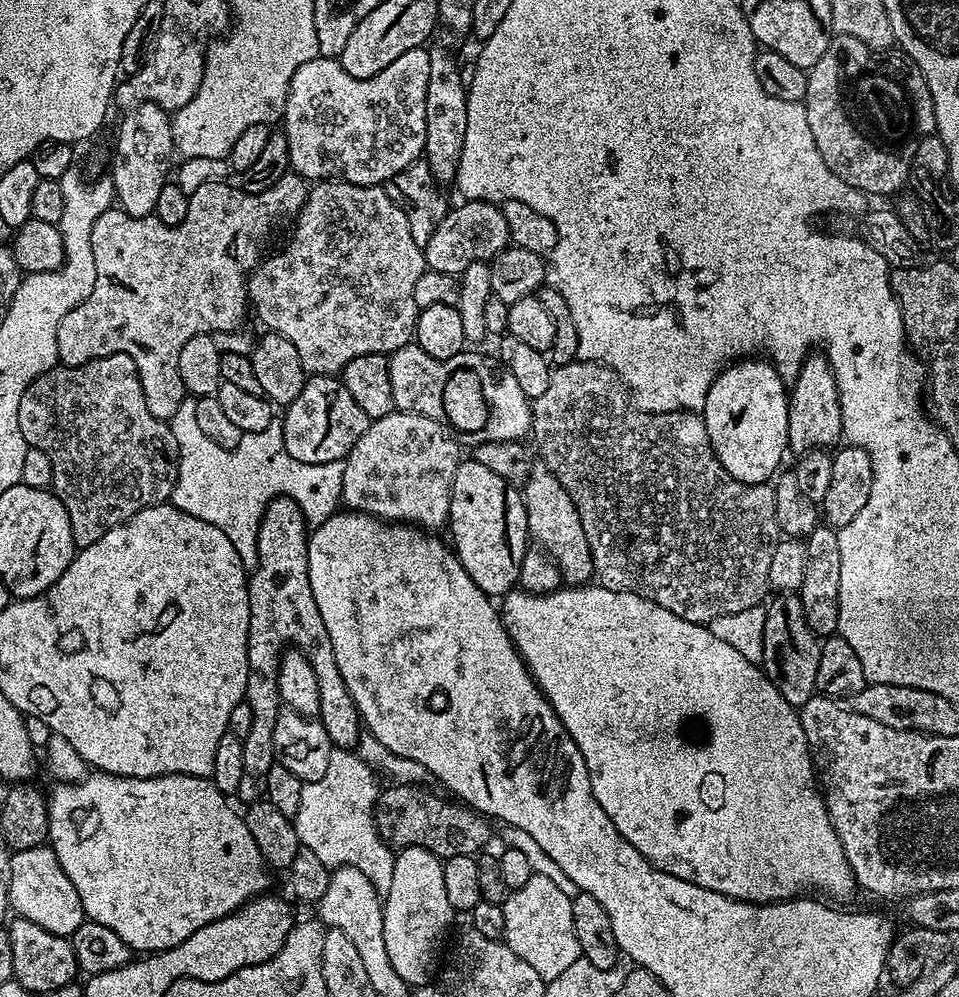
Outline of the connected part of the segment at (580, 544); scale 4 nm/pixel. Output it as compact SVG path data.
M536 462L528 471L528 480L522 486L522 495L528 519L529 537L556 563L561 581L565 585L587 585L594 576L590 542L586 542L586 530L582 530L578 510L570 494L566 494L562 482L558 482L556 475L543 462Z

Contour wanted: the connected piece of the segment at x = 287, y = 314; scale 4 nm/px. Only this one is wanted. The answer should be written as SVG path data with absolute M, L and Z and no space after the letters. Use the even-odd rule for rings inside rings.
M326 180L316 182L308 189L308 197L294 217L296 229L288 240L284 252L276 252L273 256L265 255L260 263L248 273L248 302L251 311L265 324L269 333L276 333L289 339L291 345L298 350L298 358L305 373L313 376L331 376L339 374L350 358L358 358L362 354L383 352L391 354L402 346L406 346L416 331L418 309L414 302L414 285L426 271L424 250L422 245L414 242L410 235L410 222L406 222L406 214L398 210L398 206L384 193L383 187L371 184L351 184L345 180Z

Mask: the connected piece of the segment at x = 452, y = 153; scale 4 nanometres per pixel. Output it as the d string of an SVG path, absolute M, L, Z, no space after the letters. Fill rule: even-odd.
M433 43L430 54L430 82L426 82L426 142L423 159L430 166L437 184L448 186L455 181L458 162L462 154L462 142L466 142L466 102L468 90L466 76L460 73L456 60L443 48Z

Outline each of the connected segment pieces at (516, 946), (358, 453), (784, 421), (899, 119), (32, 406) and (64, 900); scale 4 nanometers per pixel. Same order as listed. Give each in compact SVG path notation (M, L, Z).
M532 875L530 882L509 891L504 901L506 930L503 943L508 945L522 962L526 962L545 981L552 980L580 958L580 943L572 933L572 901L545 876Z
M393 410L390 414L371 421L366 434L358 438L358 442L343 459L341 501L351 511L366 512L370 516L380 517L381 520L403 522L425 530L440 530L436 529L440 527L443 529L448 522L456 467L462 463L460 448L455 439L457 437L445 425L413 412Z
M745 358L737 360L728 365L724 371L719 372L716 376L716 381L710 386L710 390L706 394L706 398L702 403L702 415L704 417L704 425L706 426L706 434L710 434L710 442L712 448L716 451L716 457L722 462L722 466L726 469L733 478L743 484L763 484L771 481L777 475L780 463L784 460L784 452L789 451L788 446L788 393L789 389L786 387L786 382L776 372L776 367L769 364L763 358Z
M833 35L826 46L826 54L822 54L822 58L818 58L818 62L807 69L808 85L802 103L806 110L806 122L810 122L810 134L814 134L816 149L818 154L822 154L822 162L826 162L826 166L830 166L830 170L838 174L842 182L854 186L859 192L869 197L891 197L899 193L903 189L900 187L903 184L905 187L910 180L913 149L910 147L910 140L908 144L908 135L913 135L914 125L909 119L909 109L903 103L880 104L879 98L872 93L871 86L860 80L868 68L868 56L870 50L862 42L858 42L858 38Z
M115 352L73 368L57 366L42 373L26 394L22 394L18 426L22 426L22 438L26 438L28 447L42 450L54 466L51 491L70 514L70 530L77 549L98 542L106 530L114 530L114 526L126 522L138 514L138 510L172 499L180 457L178 442L174 442L171 423L150 414L136 363L130 354Z
M48 846L13 852L8 902L11 911L19 919L34 922L34 926L42 926L42 930L50 930L50 934L59 936L71 938L74 930L78 930L86 919L82 898L78 898L74 882L66 878L66 870L62 870L58 858Z

